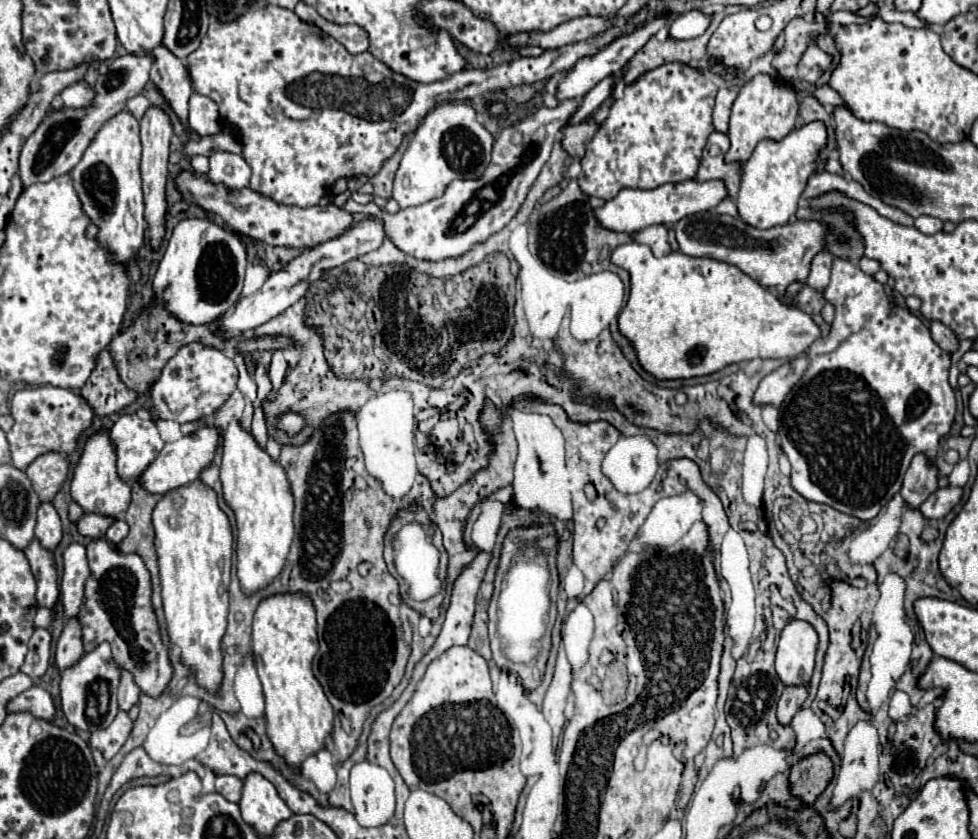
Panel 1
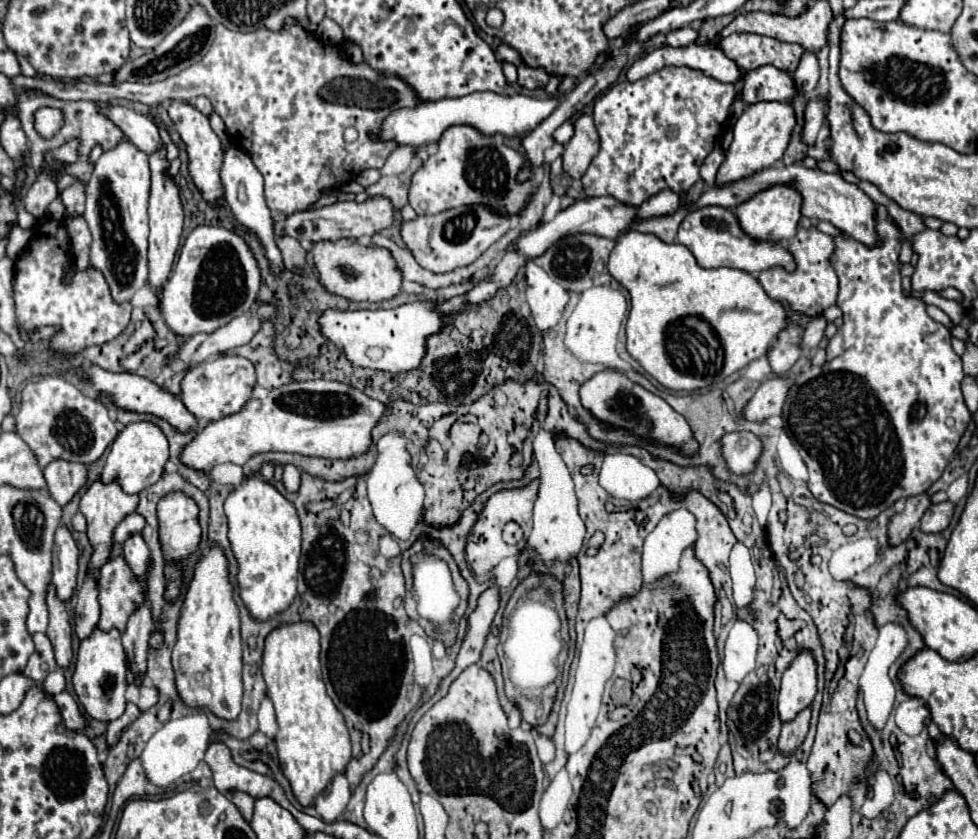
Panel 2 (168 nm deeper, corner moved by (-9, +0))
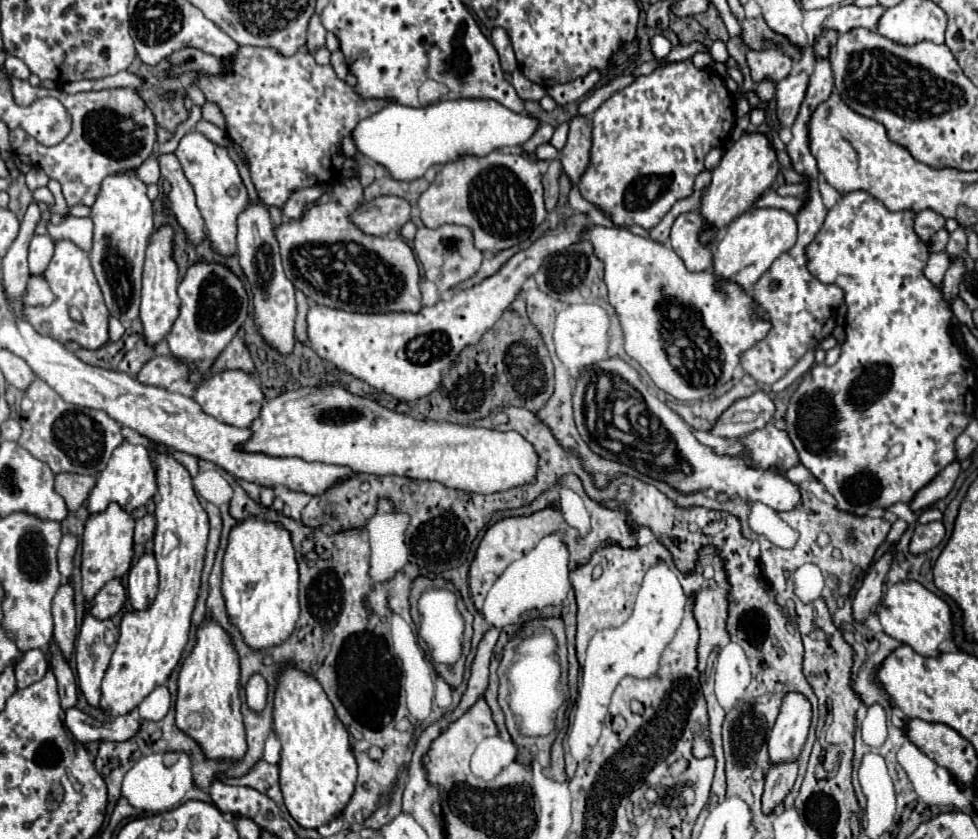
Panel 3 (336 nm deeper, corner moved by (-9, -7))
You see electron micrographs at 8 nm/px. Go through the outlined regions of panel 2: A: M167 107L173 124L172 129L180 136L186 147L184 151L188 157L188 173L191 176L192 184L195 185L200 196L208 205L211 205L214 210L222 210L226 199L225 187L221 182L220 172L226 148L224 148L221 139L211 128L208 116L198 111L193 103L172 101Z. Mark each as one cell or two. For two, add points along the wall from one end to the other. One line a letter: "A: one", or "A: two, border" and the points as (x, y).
A: one

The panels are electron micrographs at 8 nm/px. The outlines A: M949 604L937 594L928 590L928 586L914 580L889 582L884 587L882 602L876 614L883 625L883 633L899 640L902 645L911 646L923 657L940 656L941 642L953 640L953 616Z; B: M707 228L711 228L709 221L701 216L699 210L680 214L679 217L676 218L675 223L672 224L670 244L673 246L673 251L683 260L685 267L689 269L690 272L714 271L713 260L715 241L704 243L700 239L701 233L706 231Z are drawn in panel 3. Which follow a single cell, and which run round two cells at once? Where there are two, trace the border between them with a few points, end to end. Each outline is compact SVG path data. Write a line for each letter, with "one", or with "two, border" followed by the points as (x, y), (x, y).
A: one
B: one

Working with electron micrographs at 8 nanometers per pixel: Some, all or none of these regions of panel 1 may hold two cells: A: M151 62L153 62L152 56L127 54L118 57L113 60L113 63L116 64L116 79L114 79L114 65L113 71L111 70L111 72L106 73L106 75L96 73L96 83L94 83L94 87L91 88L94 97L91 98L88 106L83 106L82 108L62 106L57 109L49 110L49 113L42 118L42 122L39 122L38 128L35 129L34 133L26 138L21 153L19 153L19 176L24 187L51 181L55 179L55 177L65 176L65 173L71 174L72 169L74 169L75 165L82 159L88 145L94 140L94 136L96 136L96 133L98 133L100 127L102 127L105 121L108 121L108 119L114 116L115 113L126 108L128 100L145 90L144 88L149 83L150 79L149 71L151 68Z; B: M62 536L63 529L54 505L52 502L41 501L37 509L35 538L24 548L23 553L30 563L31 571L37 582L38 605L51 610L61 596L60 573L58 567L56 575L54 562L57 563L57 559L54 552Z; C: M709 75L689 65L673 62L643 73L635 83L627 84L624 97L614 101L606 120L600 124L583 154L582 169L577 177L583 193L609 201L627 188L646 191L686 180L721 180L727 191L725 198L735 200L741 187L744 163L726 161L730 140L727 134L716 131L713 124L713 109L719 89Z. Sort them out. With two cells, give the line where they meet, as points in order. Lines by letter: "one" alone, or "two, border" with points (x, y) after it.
A: one
B: two, border (34, 538), (44, 546), (53, 552)
C: two, border (714, 129), (701, 150), (694, 178)

